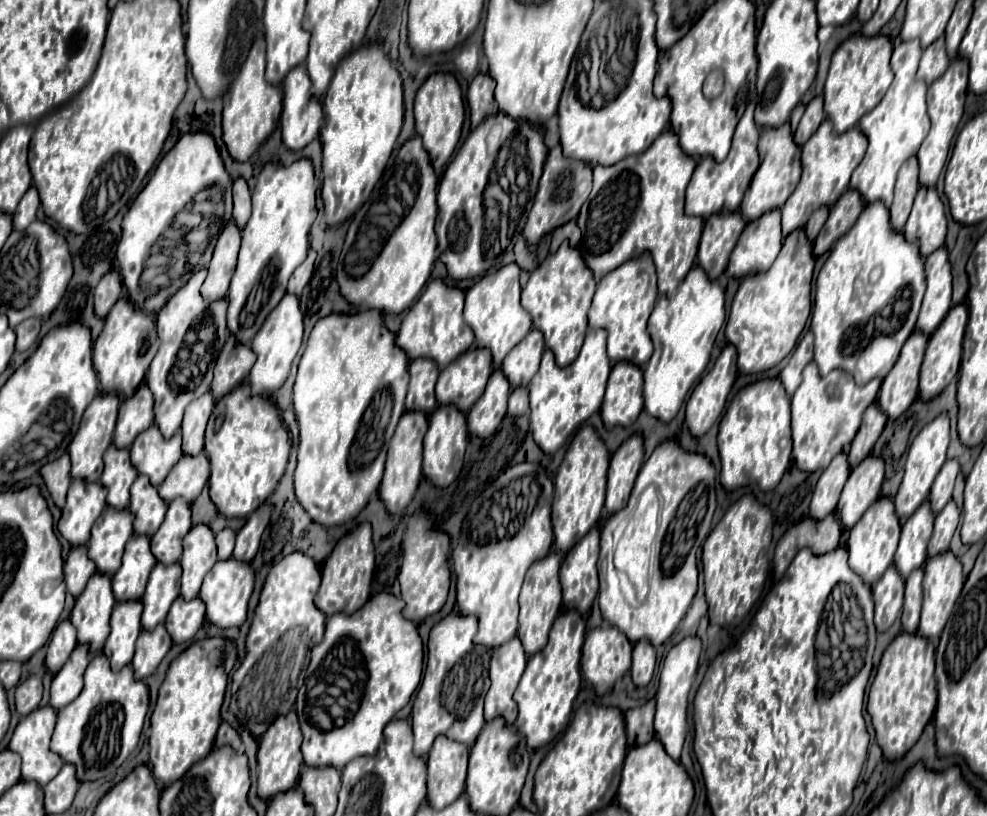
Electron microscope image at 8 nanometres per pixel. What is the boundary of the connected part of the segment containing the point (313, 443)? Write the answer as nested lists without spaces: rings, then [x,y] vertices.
[[[363,311],[357,315],[333,313],[315,323],[299,361],[293,393],[293,411],[301,435],[295,469],[295,495],[311,521],[323,527],[353,521],[367,507],[371,495],[377,493],[383,479],[387,445],[405,413],[409,385],[407,367],[407,355],[395,347],[395,335],[385,329],[383,317],[377,311]]]

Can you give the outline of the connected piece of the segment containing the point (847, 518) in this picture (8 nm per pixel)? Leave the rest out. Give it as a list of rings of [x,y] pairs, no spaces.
[[[871,455],[871,459],[865,459],[851,471],[837,507],[837,519],[845,529],[853,529],[863,513],[879,499],[883,481],[885,465],[881,457]]]

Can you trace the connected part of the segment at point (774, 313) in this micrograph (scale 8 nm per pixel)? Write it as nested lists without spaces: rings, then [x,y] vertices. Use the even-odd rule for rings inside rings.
[[[795,231],[795,235],[789,235],[783,241],[783,249],[771,271],[763,275],[751,275],[741,281],[741,287],[731,305],[725,337],[737,347],[737,363],[743,375],[769,371],[793,351],[811,315],[813,265],[815,257],[811,251],[811,243],[807,243],[805,231]]]

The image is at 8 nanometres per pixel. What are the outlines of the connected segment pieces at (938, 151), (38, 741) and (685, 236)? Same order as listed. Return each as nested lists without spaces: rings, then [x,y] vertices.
[[[955,59],[951,63],[951,67],[947,69],[947,73],[937,79],[933,85],[929,85],[927,91],[927,105],[929,105],[929,119],[931,119],[931,131],[927,135],[927,139],[923,141],[923,147],[919,149],[919,181],[923,187],[935,187],[937,179],[943,171],[943,167],[947,165],[947,157],[949,157],[949,149],[953,143],[953,137],[957,133],[959,121],[963,117],[965,111],[965,95],[967,95],[967,77],[969,77],[969,67],[965,59]]]
[[[51,705],[35,709],[33,713],[29,713],[27,717],[23,717],[19,721],[19,725],[11,737],[11,743],[9,743],[9,749],[19,753],[23,759],[23,781],[35,781],[35,783],[39,783],[39,787],[45,787],[65,765],[63,759],[59,759],[59,755],[55,755],[49,749],[49,741],[51,741],[53,729],[55,729],[55,719],[57,719],[57,711]]]
[[[663,131],[643,155],[623,159],[623,163],[615,167],[593,167],[593,191],[577,219],[583,231],[579,251],[585,265],[595,275],[605,277],[625,261],[649,251],[659,269],[661,295],[673,297],[679,281],[683,281],[695,265],[703,231],[703,219],[685,215],[685,189],[695,165],[695,159],[687,159],[687,155],[679,151],[675,135]]]

